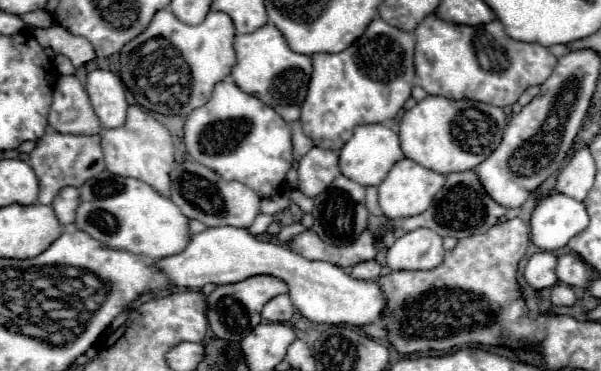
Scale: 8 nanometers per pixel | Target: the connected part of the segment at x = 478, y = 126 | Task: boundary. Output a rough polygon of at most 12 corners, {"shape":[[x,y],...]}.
{"shape":[[426,96],[406,110],[406,158],[438,174],[500,144],[498,106]]}

